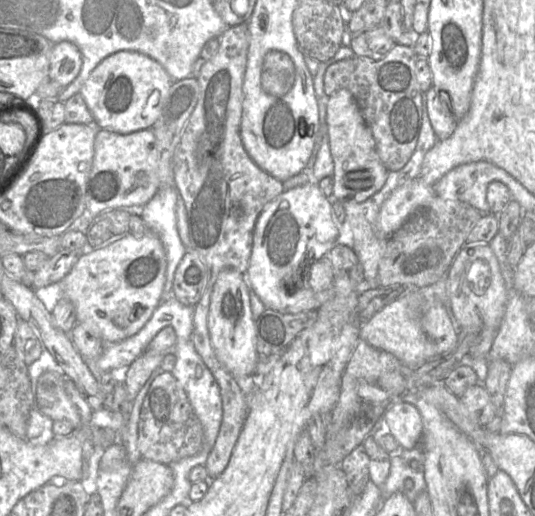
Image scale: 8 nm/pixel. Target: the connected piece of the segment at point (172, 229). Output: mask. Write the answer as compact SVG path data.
M174 185L161 187L157 193L143 205L142 219L162 242L166 254L166 277L161 301L174 297L172 284L174 274L186 247L180 240L177 231L176 202L178 192Z

